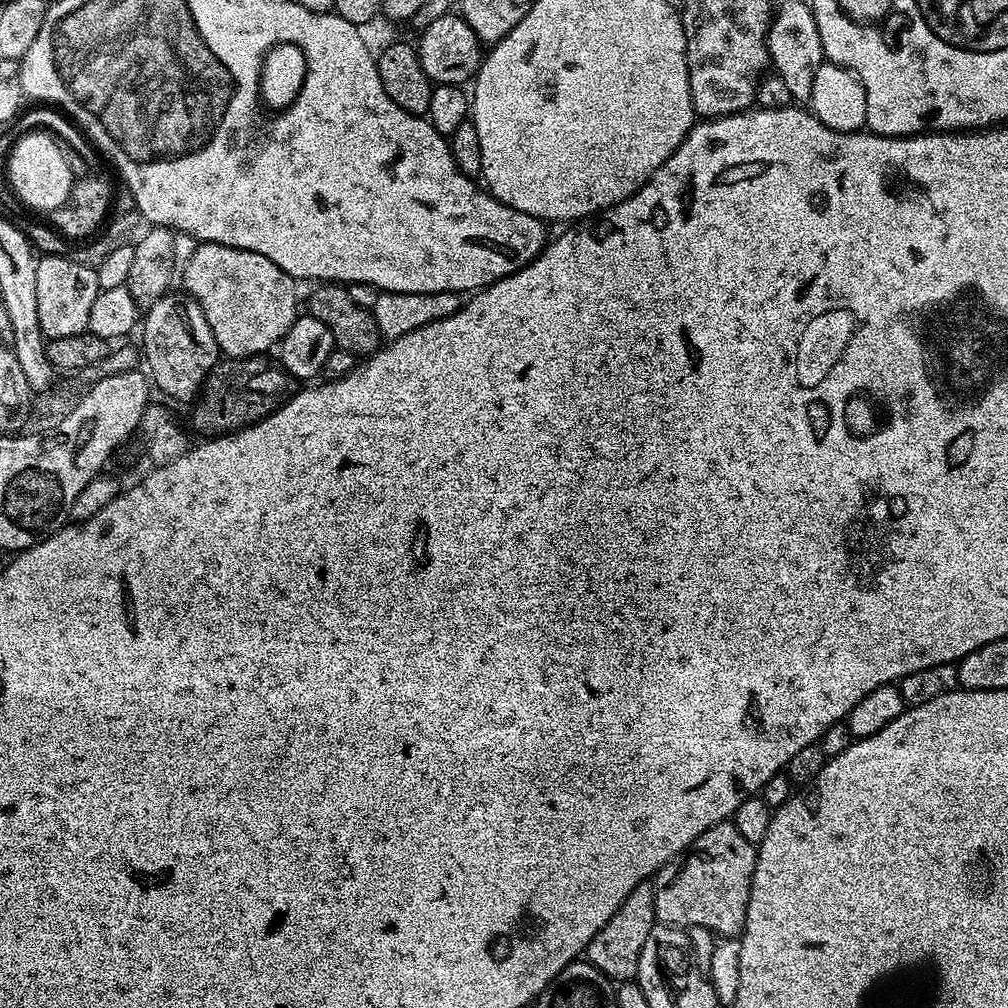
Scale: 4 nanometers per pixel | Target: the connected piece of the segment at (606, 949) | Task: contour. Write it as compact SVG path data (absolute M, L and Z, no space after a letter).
M645 882L638 885L632 893L618 906L614 918L594 934L594 938L588 943L586 959L602 974L606 974L613 982L632 982L636 979L638 970L638 958L642 958L642 946L646 946L646 938L650 938L650 930L656 923L656 911L654 910L654 898L656 889L651 883Z

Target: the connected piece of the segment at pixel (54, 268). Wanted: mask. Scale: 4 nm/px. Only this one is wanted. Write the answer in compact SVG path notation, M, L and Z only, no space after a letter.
M41 255L36 261L38 270L38 322L48 340L70 338L70 334L78 334L88 327L90 310L94 306L94 298L100 293L96 269L82 266L71 255Z

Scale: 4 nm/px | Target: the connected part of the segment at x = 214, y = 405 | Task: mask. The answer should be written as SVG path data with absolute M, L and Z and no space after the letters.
M267 355L224 358L214 365L200 387L192 408L192 428L200 438L241 432L251 424L265 420L294 395L294 381L286 369Z

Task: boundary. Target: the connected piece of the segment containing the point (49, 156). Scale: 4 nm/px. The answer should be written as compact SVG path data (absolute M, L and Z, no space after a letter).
M44 130L31 131L12 145L11 152L7 155L6 177L16 200L18 198L26 207L37 208L45 214L55 212L68 201L74 175L72 176L72 168L63 151L65 149L56 137Z

